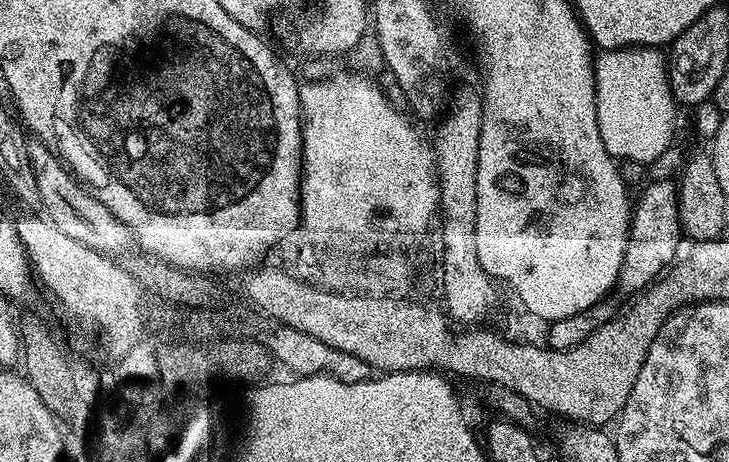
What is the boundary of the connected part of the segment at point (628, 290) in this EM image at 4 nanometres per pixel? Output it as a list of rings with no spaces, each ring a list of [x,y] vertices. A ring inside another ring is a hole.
[[[652,180],[649,185],[632,209],[632,224],[628,228],[626,254],[618,281],[619,291],[632,297],[643,293],[682,252],[682,213],[677,185],[672,180]]]

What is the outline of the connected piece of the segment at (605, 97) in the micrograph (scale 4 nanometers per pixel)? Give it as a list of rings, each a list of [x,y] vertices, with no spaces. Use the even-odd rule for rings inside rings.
[[[609,48],[594,60],[596,74],[596,117],[598,130],[606,150],[617,161],[633,160],[636,164],[651,165],[668,148],[673,147],[678,105],[668,85],[666,56],[660,48]]]

